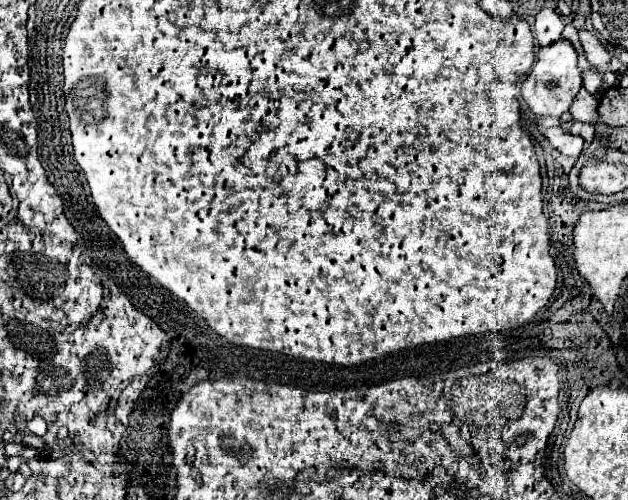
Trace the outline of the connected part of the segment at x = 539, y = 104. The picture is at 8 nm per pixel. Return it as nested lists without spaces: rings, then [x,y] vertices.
[[[560,39],[548,47],[540,47],[536,55],[536,63],[528,75],[528,79],[522,83],[522,99],[530,105],[530,109],[540,117],[560,117],[566,113],[578,91],[582,89],[582,77],[578,69],[578,55],[570,41]]]

